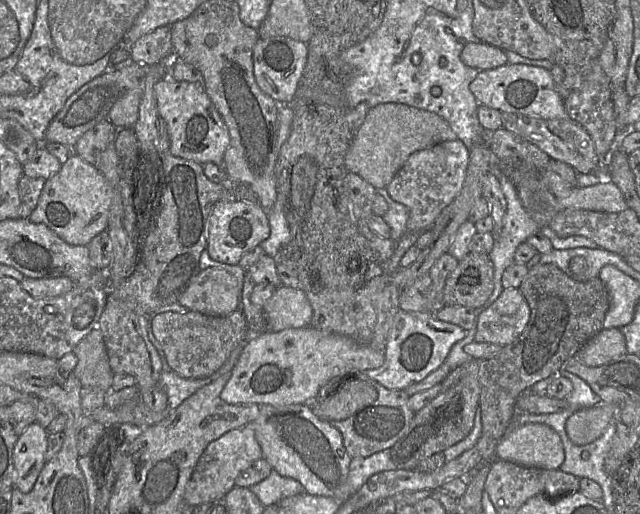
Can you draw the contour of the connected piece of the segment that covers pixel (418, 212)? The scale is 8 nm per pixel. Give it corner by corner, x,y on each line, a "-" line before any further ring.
459,139
444,141
412,153
386,186
391,198
409,209
406,233
431,229
443,209
459,194
466,178
469,149

